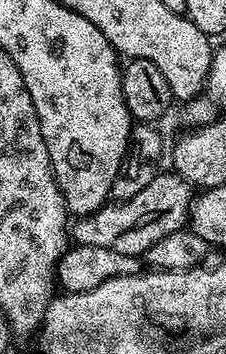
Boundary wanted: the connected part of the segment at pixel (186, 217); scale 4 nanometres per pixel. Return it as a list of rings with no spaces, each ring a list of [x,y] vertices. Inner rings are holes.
[[[171,170],[161,171],[134,198],[109,202],[89,216],[79,217],[71,225],[70,236],[76,244],[102,246],[120,254],[143,257],[154,242],[162,242],[166,234],[181,231],[189,223],[194,189]]]

